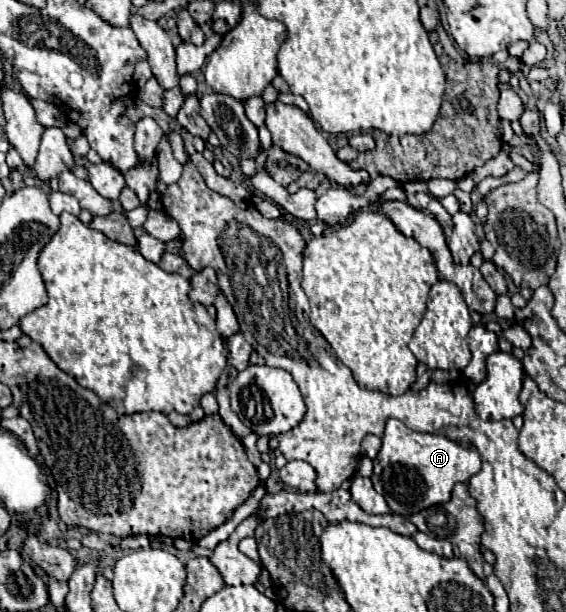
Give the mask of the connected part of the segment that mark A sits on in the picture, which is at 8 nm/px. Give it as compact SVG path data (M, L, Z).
M391 418L387 422L383 446L373 464L375 470L371 480L375 490L383 494L391 510L401 516L415 514L433 504L447 502L457 482L469 482L469 478L481 470L479 452L473 446L465 448L463 444L447 436L415 432L397 418Z

